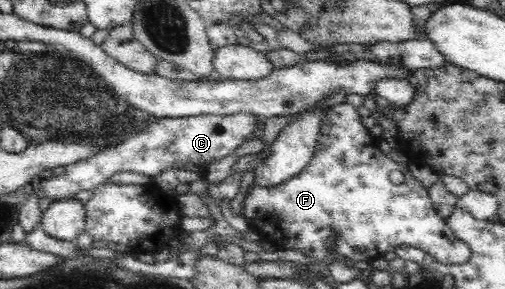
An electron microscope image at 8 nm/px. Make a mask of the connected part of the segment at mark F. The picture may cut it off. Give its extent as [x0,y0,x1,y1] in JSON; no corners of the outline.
[243,103,469,265]

